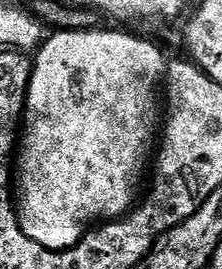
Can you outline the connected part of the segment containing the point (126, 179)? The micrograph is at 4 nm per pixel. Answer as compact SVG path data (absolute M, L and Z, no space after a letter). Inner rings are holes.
M96 27L52 32L52 37L50 34L38 46L33 57L31 82L27 88L27 108L21 118L21 148L17 153L17 216L23 233L29 235L33 243L41 243L41 247L46 249L72 249L92 227L126 217L144 188L143 176L146 173L148 176L157 149L156 137L161 129L161 82L165 77L163 53L153 42L143 37L134 37L131 33L102 33L101 30Z

